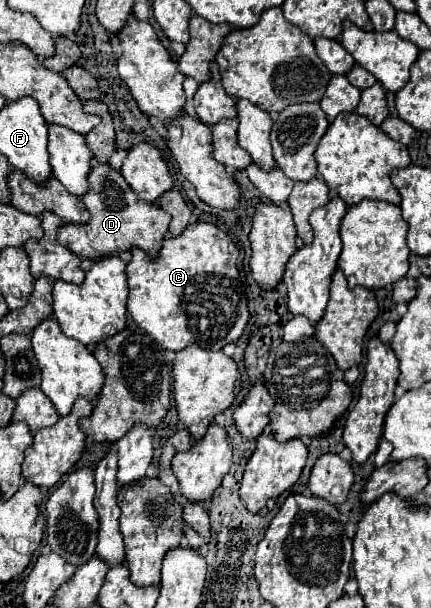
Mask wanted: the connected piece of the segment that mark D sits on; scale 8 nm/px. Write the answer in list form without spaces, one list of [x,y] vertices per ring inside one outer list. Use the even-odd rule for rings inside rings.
[[[95,158],[87,182],[89,190],[81,196],[81,202],[87,206],[91,220],[85,224],[63,224],[57,232],[59,244],[89,260],[117,254],[117,250],[129,250],[133,246],[143,248],[149,256],[157,256],[169,226],[167,212],[163,212],[163,208],[159,208],[157,204],[145,202],[135,196],[131,186],[121,176],[121,170],[115,170],[111,164],[101,164]]]

